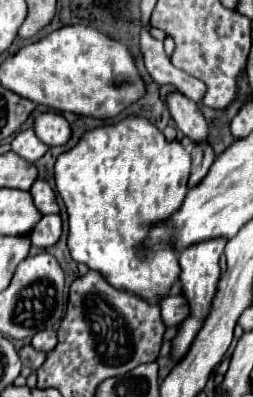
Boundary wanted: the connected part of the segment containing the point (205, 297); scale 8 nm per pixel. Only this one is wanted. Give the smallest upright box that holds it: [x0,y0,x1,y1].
[170,240,226,362]

